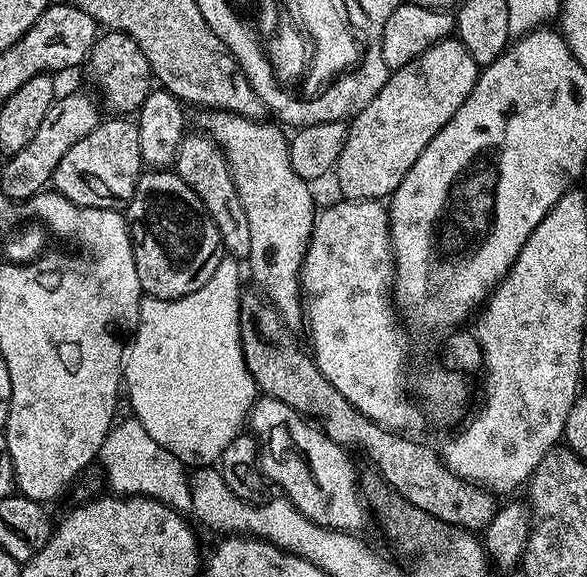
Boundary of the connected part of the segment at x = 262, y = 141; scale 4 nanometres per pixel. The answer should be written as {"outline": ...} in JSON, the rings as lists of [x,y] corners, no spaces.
{"outline":[[[210,109],[205,112],[201,130],[209,135],[221,147],[226,155],[226,163],[232,165],[236,193],[243,203],[244,213],[247,214],[249,232],[251,234],[251,253],[248,258],[250,271],[259,283],[261,294],[265,295],[283,319],[293,321],[298,314],[302,315],[304,303],[300,298],[300,280],[302,278],[302,262],[310,244],[316,206],[314,195],[310,192],[311,184],[302,179],[292,167],[290,160],[290,142],[288,135],[281,131],[283,128],[277,122],[266,123],[262,119],[246,119],[242,115],[233,115],[231,111]]]}

